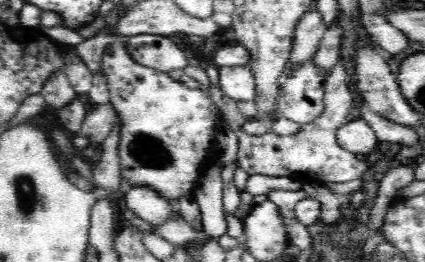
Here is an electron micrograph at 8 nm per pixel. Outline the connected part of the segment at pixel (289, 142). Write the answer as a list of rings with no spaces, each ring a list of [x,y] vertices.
[[[339,62],[331,68],[324,82],[324,109],[314,121],[305,123],[295,132],[287,136],[279,136],[273,132],[263,135],[249,135],[241,127],[244,124],[243,115],[237,108],[238,100],[229,98],[219,85],[211,83],[208,86],[213,102],[219,107],[229,126],[238,138],[238,157],[236,162],[241,170],[248,175],[265,174],[266,176],[287,176],[301,182],[349,182],[359,179],[365,172],[370,170],[369,163],[365,158],[354,155],[345,150],[338,142],[336,132],[347,123],[347,116],[355,111],[355,91],[351,87],[349,74]]]

